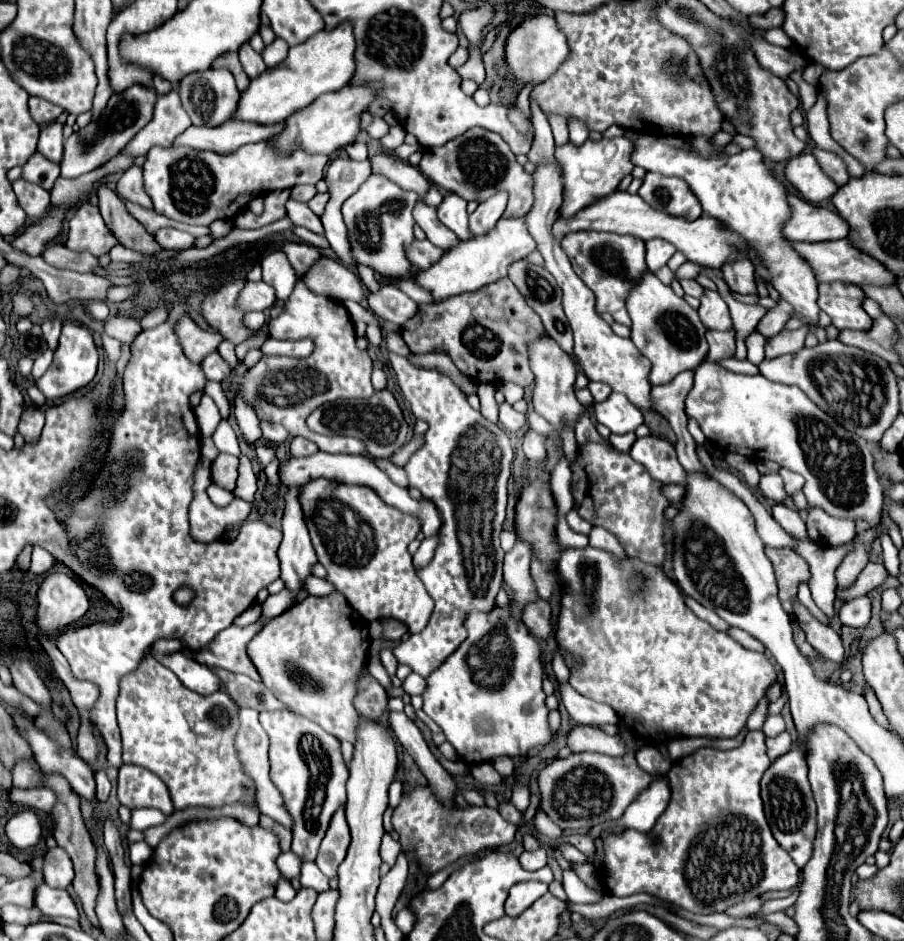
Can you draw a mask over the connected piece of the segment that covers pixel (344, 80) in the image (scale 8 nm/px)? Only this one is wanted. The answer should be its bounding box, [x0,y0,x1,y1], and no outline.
[233,23,355,125]

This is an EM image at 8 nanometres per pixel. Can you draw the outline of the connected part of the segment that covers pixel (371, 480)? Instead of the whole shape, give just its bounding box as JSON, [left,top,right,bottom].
[279,451,441,537]

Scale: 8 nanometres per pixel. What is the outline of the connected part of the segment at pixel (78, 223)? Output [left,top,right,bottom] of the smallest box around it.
[67,203,119,257]

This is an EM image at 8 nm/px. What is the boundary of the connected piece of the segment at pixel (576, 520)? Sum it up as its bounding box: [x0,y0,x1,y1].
[567,509,591,535]

